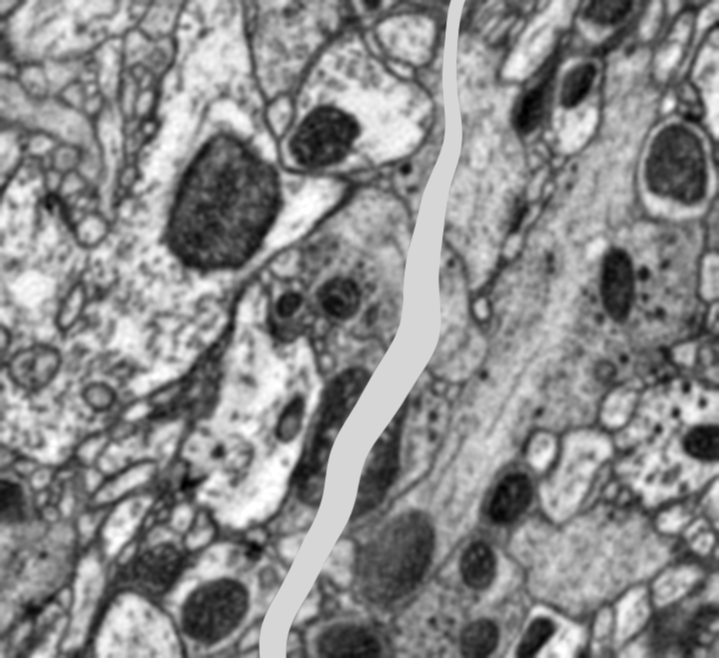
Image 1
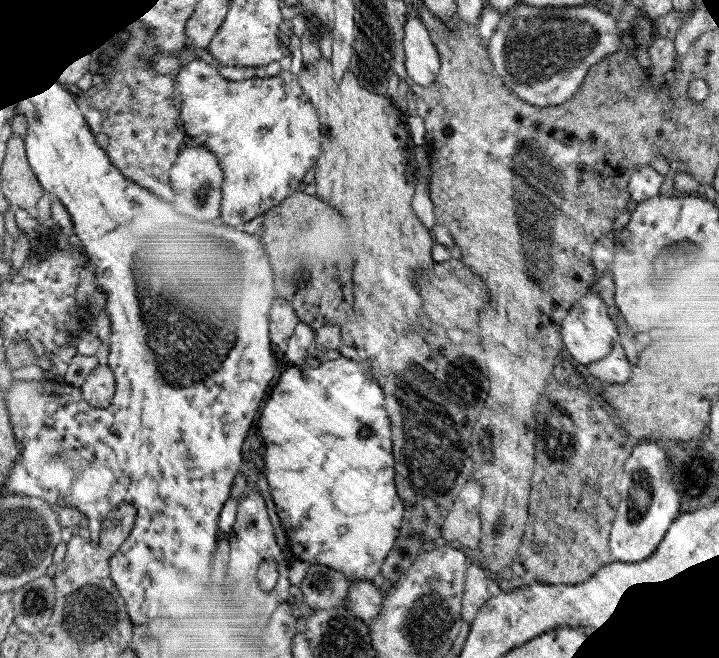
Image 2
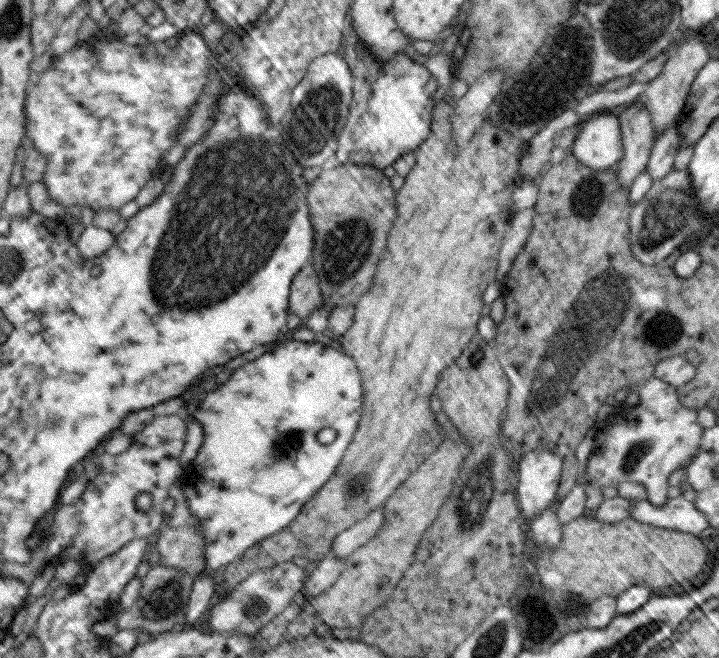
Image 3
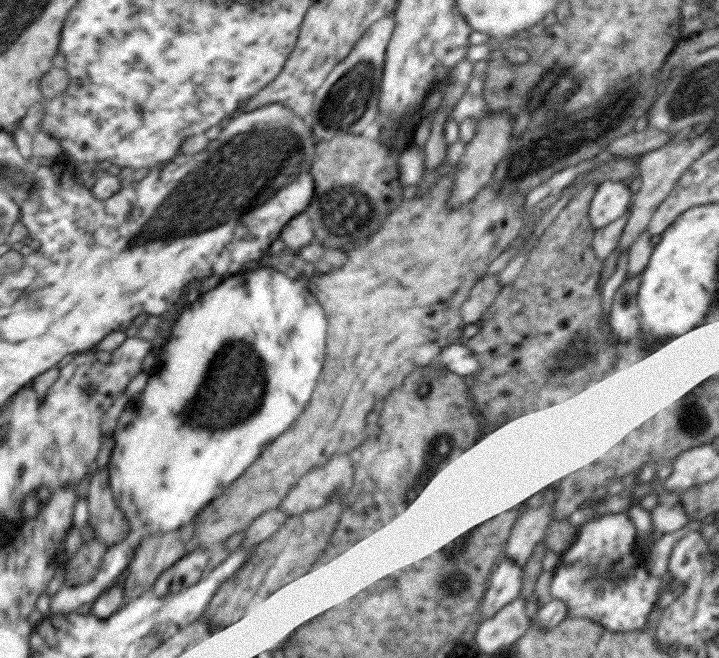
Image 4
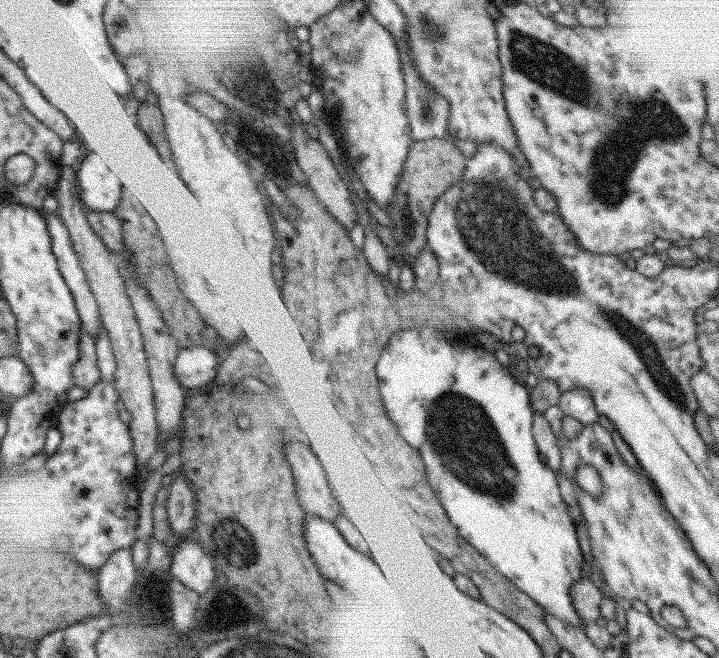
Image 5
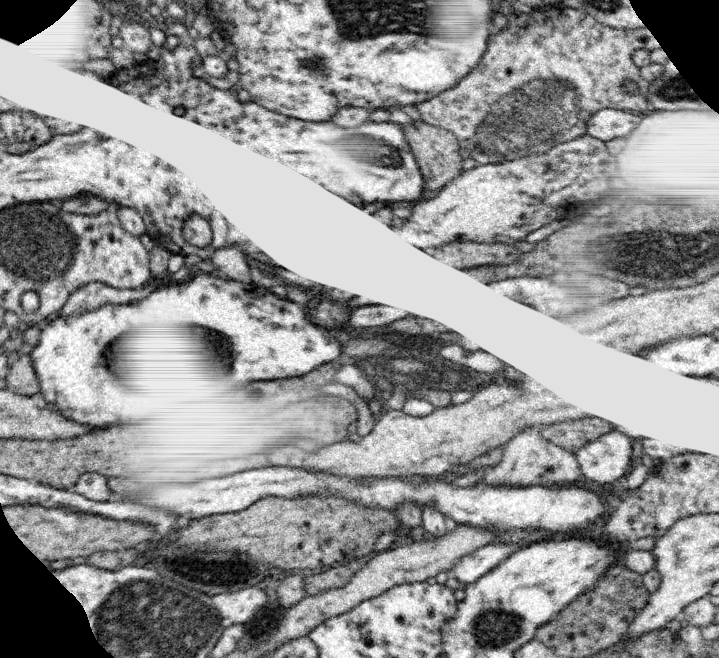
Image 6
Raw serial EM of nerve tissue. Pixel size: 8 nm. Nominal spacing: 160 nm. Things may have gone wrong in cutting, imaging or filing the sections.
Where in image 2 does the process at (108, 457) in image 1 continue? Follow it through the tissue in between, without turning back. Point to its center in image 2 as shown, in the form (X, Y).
(256, 538)

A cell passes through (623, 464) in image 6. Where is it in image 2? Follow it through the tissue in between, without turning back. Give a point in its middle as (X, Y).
(420, 54)

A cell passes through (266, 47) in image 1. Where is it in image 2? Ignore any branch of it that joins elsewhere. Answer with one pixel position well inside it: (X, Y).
(140, 118)

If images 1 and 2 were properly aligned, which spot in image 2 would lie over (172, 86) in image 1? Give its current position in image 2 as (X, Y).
(81, 238)

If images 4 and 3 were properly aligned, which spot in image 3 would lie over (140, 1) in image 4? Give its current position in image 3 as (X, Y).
(76, 55)

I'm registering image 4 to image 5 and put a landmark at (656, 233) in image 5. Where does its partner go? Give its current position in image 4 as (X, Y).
(99, 165)

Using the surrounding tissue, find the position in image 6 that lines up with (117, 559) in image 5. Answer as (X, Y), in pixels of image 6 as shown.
(322, 645)

